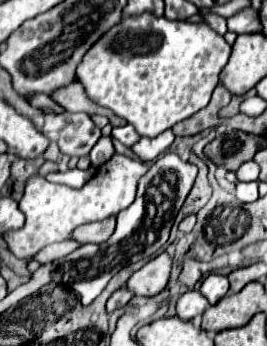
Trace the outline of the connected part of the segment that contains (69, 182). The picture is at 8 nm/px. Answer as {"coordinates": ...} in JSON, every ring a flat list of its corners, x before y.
{"coordinates":[[66,170,66,172,52,172,46,176,46,180,56,184,66,184,70,188,80,188,82,184,86,184,92,176,92,170,90,172,84,172,84,170]]}

